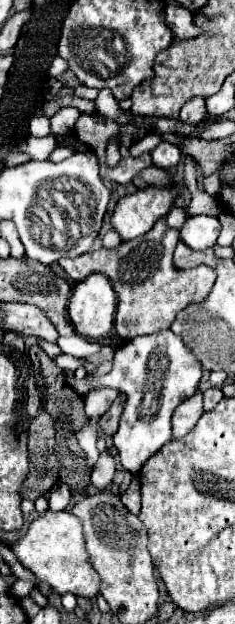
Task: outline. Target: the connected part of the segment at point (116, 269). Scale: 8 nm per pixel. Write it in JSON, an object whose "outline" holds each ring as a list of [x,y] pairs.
{"outline":[[[160,219],[152,231],[132,241],[124,241],[114,249],[96,249],[80,257],[66,257],[58,263],[68,273],[70,279],[82,281],[90,273],[102,273],[112,281],[118,297],[118,317],[114,321],[116,331],[122,339],[130,341],[138,335],[148,335],[158,329],[170,329],[174,317],[188,305],[202,303],[210,289],[214,287],[214,269],[202,265],[186,271],[176,271],[172,263],[172,253],[178,243],[178,229],[170,229],[164,219]]]}

